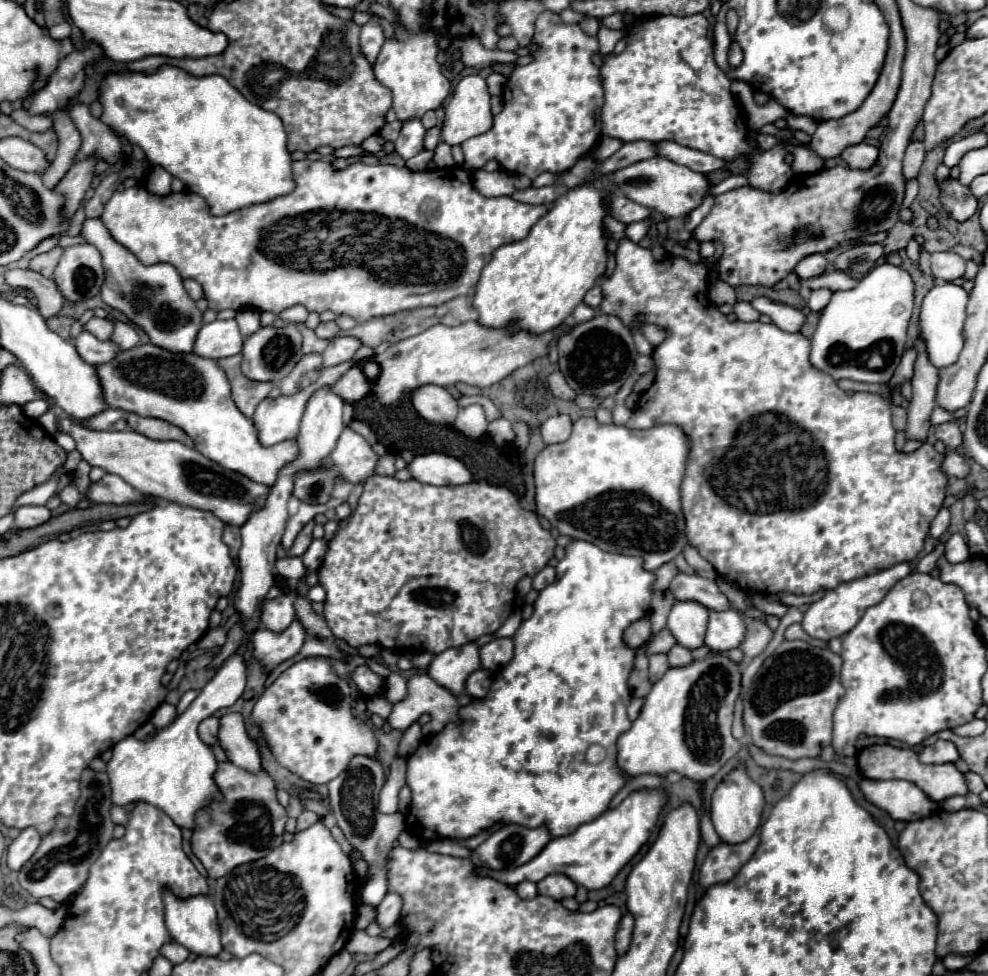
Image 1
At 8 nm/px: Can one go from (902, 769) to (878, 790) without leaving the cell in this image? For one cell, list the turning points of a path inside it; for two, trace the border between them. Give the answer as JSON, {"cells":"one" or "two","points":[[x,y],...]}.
{"cells":"two","points":[[863,778],[910,781],[911,784],[919,787],[928,796],[928,799],[939,804]]}

